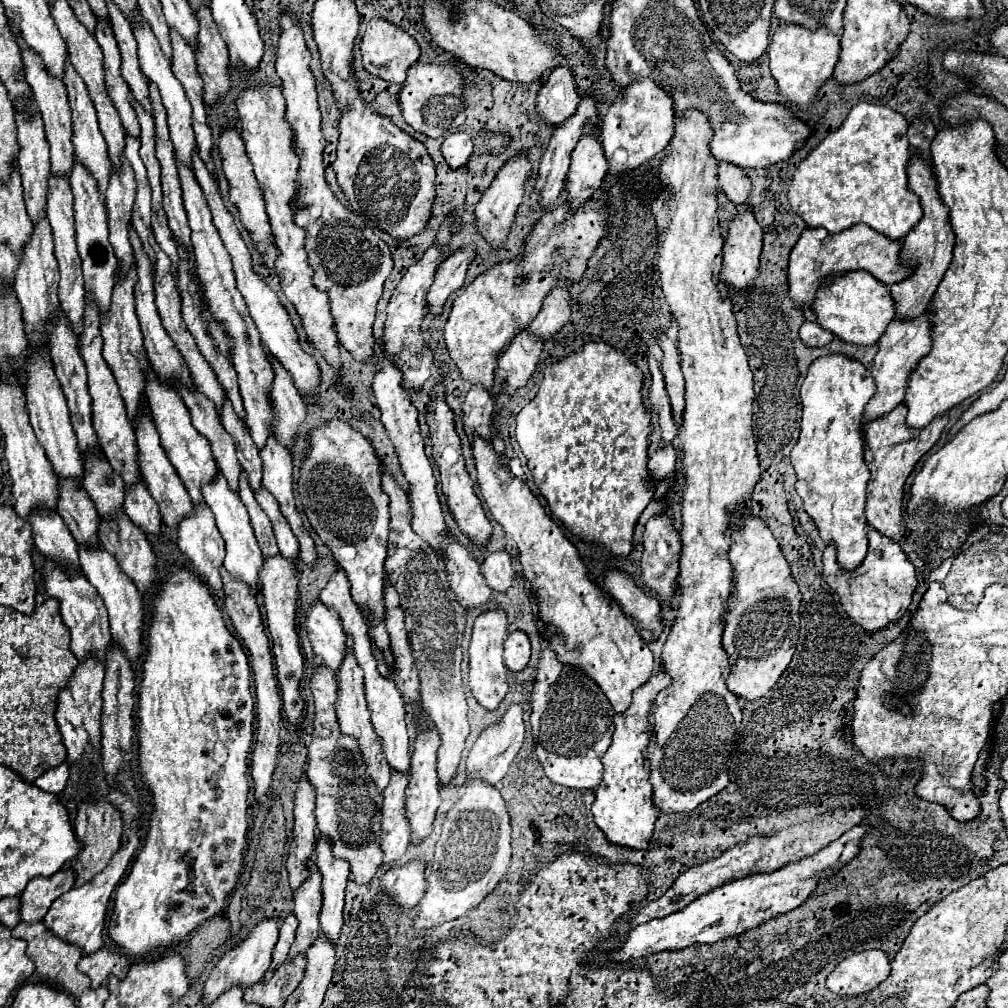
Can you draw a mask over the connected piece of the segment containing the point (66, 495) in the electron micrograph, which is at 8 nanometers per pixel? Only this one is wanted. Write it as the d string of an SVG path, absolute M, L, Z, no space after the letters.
M59 480L57 512L63 516L67 528L79 544L99 544L99 514L83 488L75 488L75 484L63 484L63 480Z

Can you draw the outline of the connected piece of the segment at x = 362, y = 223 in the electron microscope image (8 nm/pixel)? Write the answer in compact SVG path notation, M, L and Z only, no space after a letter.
M287 10L279 14L279 44L275 72L281 78L281 92L285 96L285 118L293 130L295 152L301 158L299 166L299 202L307 208L295 210L295 224L305 230L305 248L309 254L309 266L313 268L313 284L317 290L325 290L331 302L331 314L335 318L335 330L339 344L351 352L359 362L367 362L373 354L373 320L375 306L383 292L383 282L391 274L393 260L389 246L383 242L381 232L373 226L371 220L349 212L331 192L325 182L325 164L323 148L325 138L321 132L321 112L317 106L315 78L309 70L311 54L305 46L303 32Z

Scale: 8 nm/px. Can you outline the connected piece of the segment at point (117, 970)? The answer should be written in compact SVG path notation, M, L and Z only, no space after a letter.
M99 948L99 952L91 952L91 956L81 956L77 970L91 978L91 988L99 988L109 974L119 976L129 964L129 956L113 950L113 948Z

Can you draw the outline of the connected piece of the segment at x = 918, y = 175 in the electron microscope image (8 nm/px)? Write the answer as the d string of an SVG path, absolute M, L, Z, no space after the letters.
M911 154L911 158L909 158L907 184L909 184L909 188L913 188L913 192L921 200L923 218L905 236L903 250L901 250L903 258L907 262L911 262L911 264L915 262L915 272L907 280L891 286L891 298L895 302L895 318L897 320L911 320L915 316L921 316L929 308L931 298L933 298L943 274L951 264L951 258L953 258L951 252L953 252L953 244L955 244L955 236L953 236L951 224L949 224L949 208L943 204L943 200L937 192L937 180L933 176L933 168L919 154Z

